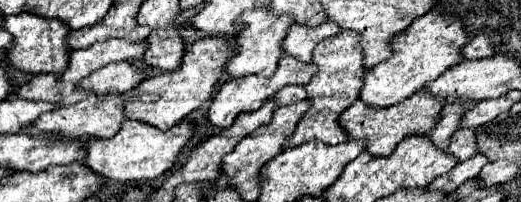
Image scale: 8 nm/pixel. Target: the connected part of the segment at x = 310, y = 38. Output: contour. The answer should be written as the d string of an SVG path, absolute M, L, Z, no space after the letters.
M325 22L319 28L291 24L287 30L287 36L283 40L283 54L289 54L289 56L297 58L299 62L311 62L313 48L321 40L337 36L339 32L341 32L341 28L335 28L335 24L331 24L331 22Z

